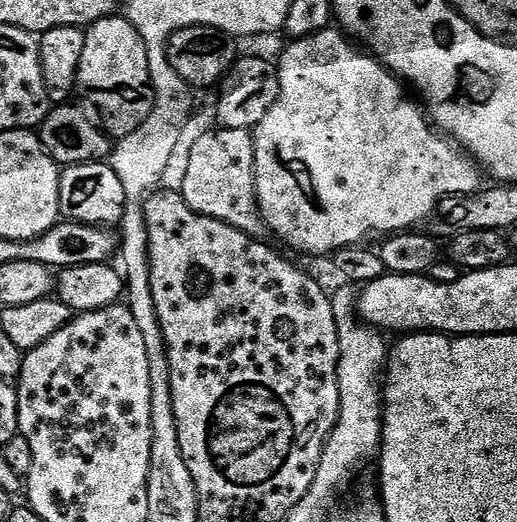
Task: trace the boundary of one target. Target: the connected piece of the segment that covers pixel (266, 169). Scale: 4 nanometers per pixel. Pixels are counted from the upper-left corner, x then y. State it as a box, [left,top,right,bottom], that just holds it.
[253,28,478,256]

